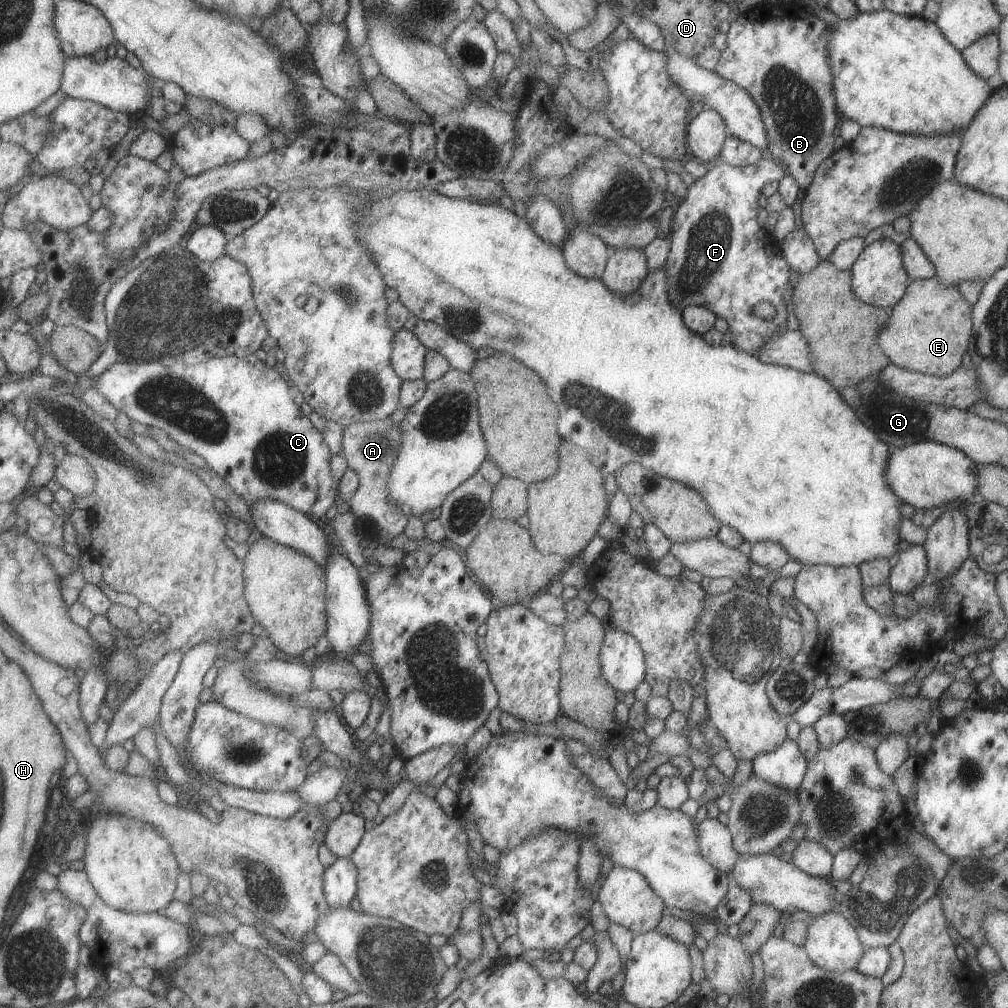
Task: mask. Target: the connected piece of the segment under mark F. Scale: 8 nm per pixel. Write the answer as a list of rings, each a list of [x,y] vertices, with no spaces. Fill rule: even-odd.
[[[760,158],[757,162],[753,162],[753,164],[749,164],[747,166],[731,166],[725,163],[721,163],[718,161],[713,162],[708,165],[707,172],[701,177],[696,178],[695,181],[690,184],[686,188],[685,200],[676,206],[676,210],[672,213],[672,220],[670,220],[671,226],[671,242],[669,246],[669,250],[666,256],[666,261],[663,267],[665,270],[665,276],[667,276],[667,298],[668,301],[675,306],[675,308],[679,308],[682,310],[684,306],[695,305],[695,306],[704,306],[709,310],[709,312],[713,312],[716,317],[723,318],[728,325],[729,333],[731,335],[731,344],[739,350],[744,350],[747,354],[752,354],[754,357],[757,356],[757,352],[761,350],[761,346],[765,344],[765,342],[769,342],[769,340],[773,340],[773,338],[779,338],[785,330],[787,330],[787,314],[785,312],[785,304],[783,302],[782,294],[785,292],[785,288],[789,280],[790,268],[783,255],[780,251],[780,244],[776,240],[776,238],[769,231],[765,231],[763,228],[759,227],[757,224],[757,210],[758,204],[758,196],[760,195],[760,190],[762,186],[771,180],[779,180],[781,176],[785,175],[786,172],[781,164],[775,162],[775,160],[765,160],[765,158]],[[758,302],[768,302],[775,308],[775,316],[773,316],[772,320],[761,320],[761,318],[757,318],[757,316],[753,316],[751,314],[751,308],[755,306]]]

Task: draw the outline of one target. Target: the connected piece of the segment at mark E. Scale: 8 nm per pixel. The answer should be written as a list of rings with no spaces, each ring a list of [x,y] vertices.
[[[935,275],[928,279],[912,279],[889,314],[889,322],[877,334],[877,344],[895,366],[937,378],[949,376],[960,367],[962,356],[971,345],[971,306],[963,300],[957,286],[943,286]]]

